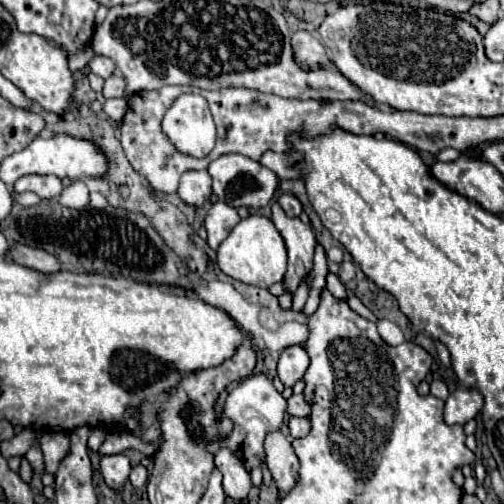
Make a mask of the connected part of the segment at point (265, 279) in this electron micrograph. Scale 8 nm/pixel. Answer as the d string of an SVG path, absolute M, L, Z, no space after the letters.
M249 215L241 219L229 237L219 245L217 249L217 265L219 269L247 285L269 289L273 283L281 281L287 271L287 249L283 243L283 237L275 229L273 221L263 215Z

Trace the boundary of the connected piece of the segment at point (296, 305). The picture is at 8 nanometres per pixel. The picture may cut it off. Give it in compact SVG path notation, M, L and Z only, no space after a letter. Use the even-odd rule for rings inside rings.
M301 283L299 285L299 289L297 289L297 293L293 295L293 311L301 311L303 307L305 307L305 301L307 301L307 293L309 293L309 287L307 287L307 283Z

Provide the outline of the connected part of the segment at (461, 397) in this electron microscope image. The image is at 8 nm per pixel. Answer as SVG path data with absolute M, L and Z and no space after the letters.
M471 389L455 391L445 401L443 419L447 425L465 425L481 411L481 405L483 405L483 397L477 391Z

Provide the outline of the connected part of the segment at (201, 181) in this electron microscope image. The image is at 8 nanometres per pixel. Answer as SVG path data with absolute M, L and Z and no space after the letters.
M187 171L181 177L179 197L191 207L203 207L211 197L211 175L207 171Z

